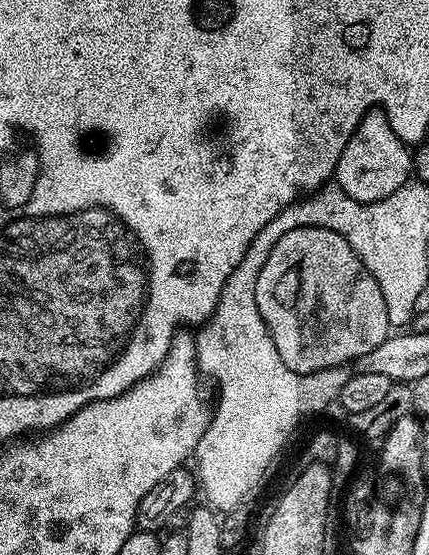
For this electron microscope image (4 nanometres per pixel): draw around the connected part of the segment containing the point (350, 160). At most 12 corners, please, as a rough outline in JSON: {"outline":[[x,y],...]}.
{"outline":[[381,108],[341,151],[335,184],[362,204],[409,182],[411,150]]}

